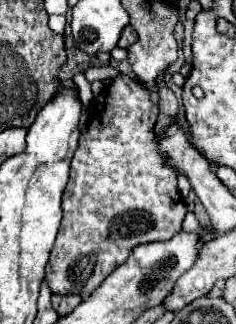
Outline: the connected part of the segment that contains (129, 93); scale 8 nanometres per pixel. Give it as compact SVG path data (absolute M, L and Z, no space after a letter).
M119 74L89 104L89 126L87 132L81 134L79 148L71 160L71 174L63 192L63 220L47 262L45 282L53 294L81 294L89 298L91 292L127 260L135 246L169 240L181 230L187 208L177 190L177 176L167 168L153 136L157 114L159 108L149 100L147 88L125 74Z

